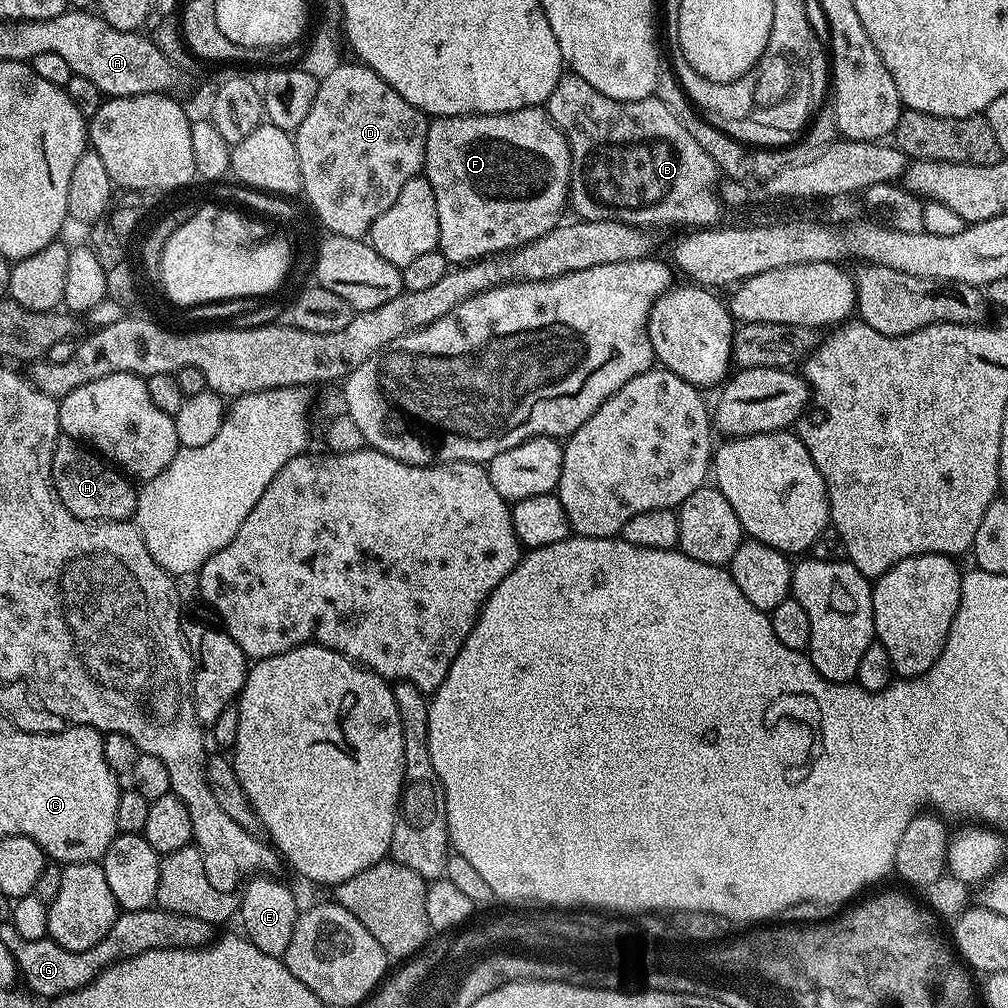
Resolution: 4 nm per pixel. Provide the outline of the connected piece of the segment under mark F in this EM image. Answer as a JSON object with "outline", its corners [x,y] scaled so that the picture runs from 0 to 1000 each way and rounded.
{"outline":[[[539,106],[519,107],[509,111],[499,111],[489,115],[435,115],[426,122],[423,133],[423,153],[419,173],[427,181],[427,188],[431,188],[431,200],[435,200],[435,228],[437,229],[436,249],[444,257],[445,263],[455,264],[477,258],[479,254],[490,254],[494,250],[506,250],[516,246],[530,236],[542,232],[557,221],[556,214],[562,210],[563,202],[563,182],[565,181],[565,149],[563,138],[556,127],[545,117]]]}

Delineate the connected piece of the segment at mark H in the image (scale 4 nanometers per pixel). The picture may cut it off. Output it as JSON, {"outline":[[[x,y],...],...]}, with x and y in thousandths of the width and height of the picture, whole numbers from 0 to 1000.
{"outline":[[[61,432],[52,448],[52,483],[62,502],[78,516],[127,516],[135,507],[137,488],[132,477],[70,433]]]}

